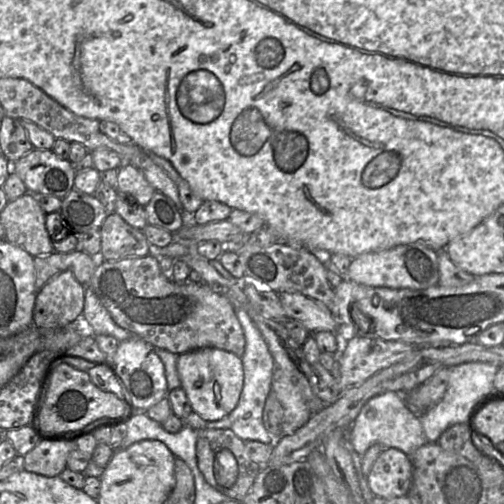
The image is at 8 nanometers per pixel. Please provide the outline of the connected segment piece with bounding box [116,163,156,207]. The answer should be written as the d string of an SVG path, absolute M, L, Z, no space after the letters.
M123 163L118 168L116 191L119 194L134 196L137 199L137 204L145 207L156 190L139 169L129 163Z

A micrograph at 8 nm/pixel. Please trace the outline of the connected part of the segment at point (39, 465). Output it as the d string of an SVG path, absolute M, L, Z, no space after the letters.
M40 442L24 455L24 470L46 477L59 476L75 443Z

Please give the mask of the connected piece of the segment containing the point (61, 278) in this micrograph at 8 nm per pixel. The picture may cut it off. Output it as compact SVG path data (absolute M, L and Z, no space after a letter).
M64 271L50 279L37 292L33 325L41 329L57 329L79 322L85 287L71 271Z

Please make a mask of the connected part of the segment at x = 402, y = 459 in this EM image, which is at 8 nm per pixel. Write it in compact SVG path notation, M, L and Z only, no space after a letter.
M384 448L367 476L371 492L382 498L407 495L412 480L411 458L397 448Z

